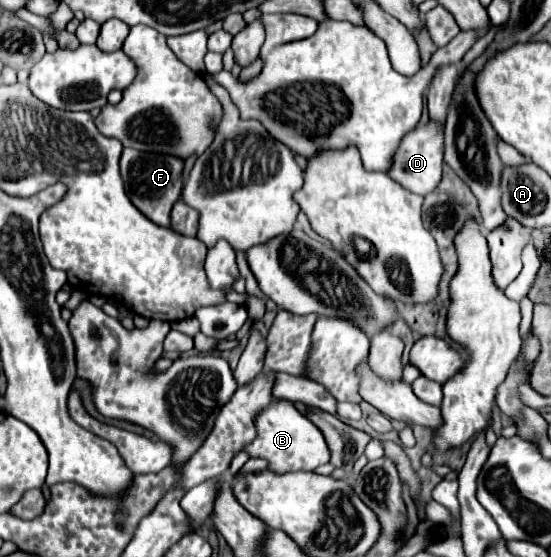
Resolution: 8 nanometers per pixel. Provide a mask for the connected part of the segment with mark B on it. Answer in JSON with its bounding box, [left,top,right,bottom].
[242,399,330,473]

